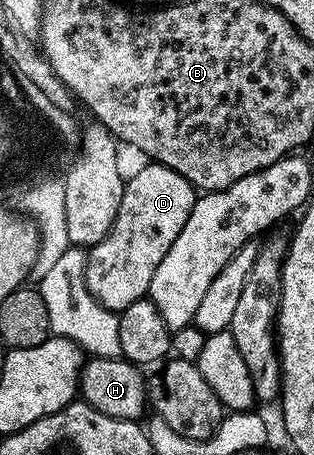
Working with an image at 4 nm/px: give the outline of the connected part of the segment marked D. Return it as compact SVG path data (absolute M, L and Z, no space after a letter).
M147 162L144 165L144 168L137 169L124 183L121 206L110 231L87 252L86 285L99 304L116 314L150 293L153 273L185 226L185 221L189 218L197 199L197 189L184 176L177 174L177 170L154 162Z

